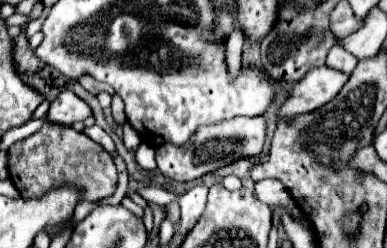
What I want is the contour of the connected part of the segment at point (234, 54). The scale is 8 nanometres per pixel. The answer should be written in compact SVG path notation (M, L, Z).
M234 31L230 39L226 41L226 63L232 79L240 73L240 63L242 63L242 47L244 47L244 35L240 31Z

